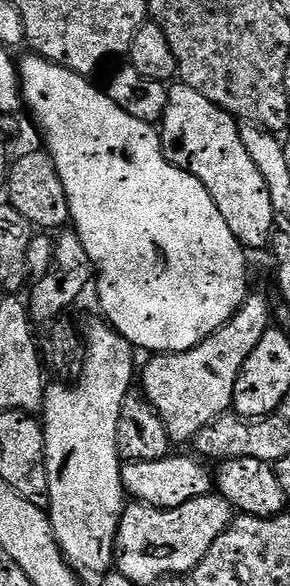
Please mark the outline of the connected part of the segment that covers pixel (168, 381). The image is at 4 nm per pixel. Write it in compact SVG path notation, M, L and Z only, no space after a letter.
M252 291L235 317L193 349L181 353L158 353L147 358L148 366L142 369L142 393L162 419L173 442L191 442L202 427L232 409L234 383L238 383L238 375L246 359L250 359L250 351L262 343L262 335L266 335L273 321L273 302L268 302L266 294Z

